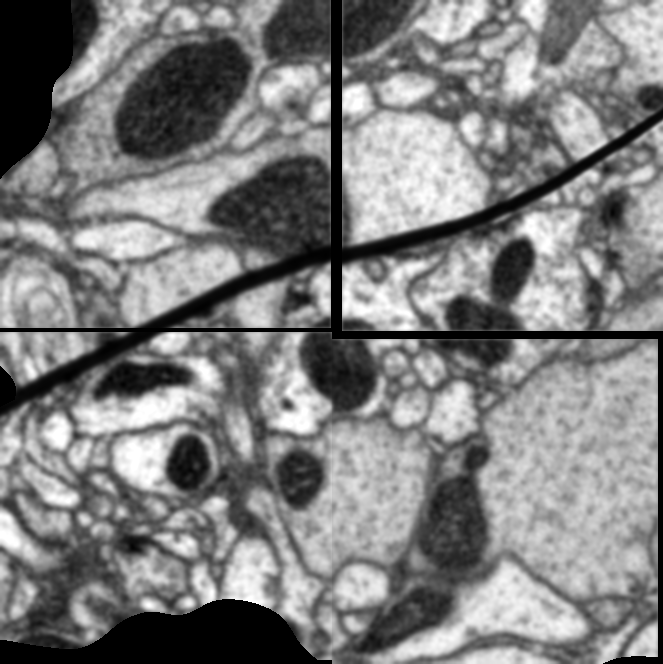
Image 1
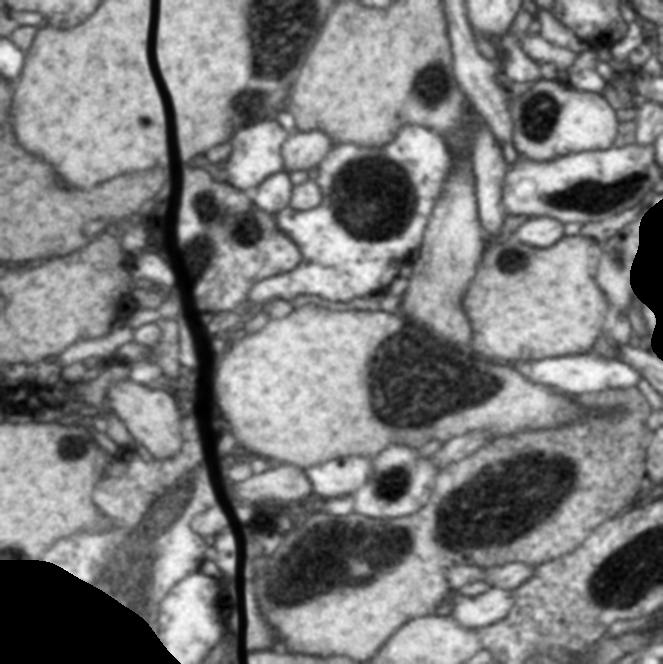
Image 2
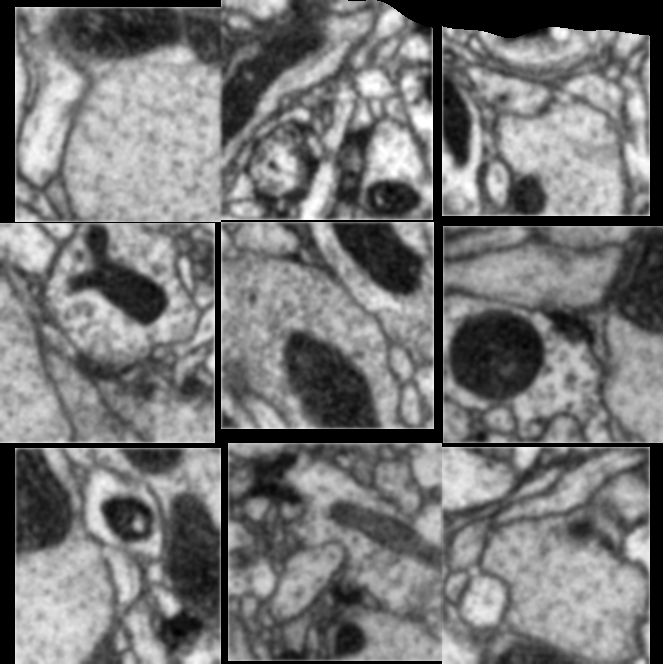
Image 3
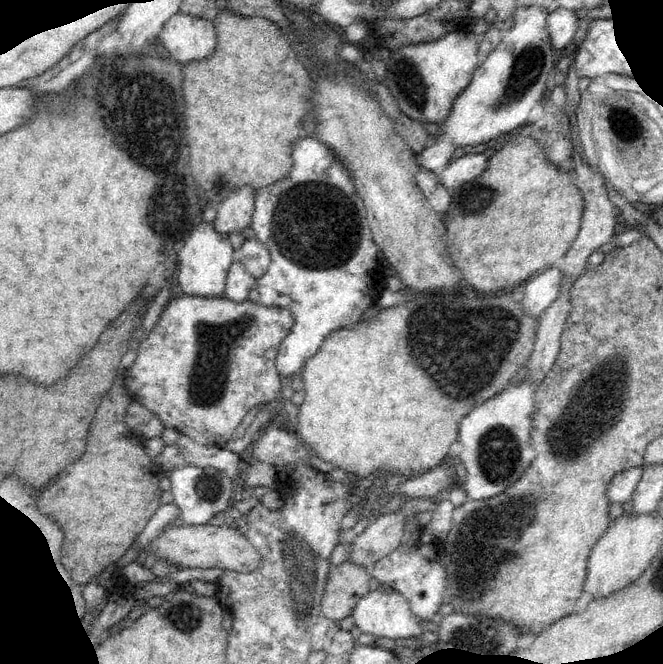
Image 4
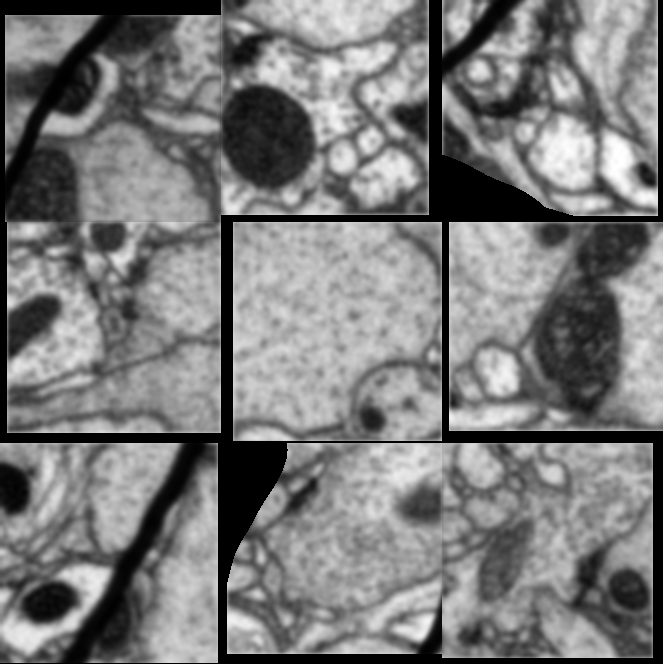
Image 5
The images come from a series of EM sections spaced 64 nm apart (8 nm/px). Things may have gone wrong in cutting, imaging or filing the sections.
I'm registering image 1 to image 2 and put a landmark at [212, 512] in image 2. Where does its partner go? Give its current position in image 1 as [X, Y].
[510, 44]

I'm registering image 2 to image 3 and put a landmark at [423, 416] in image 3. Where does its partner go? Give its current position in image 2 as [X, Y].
[466, 589]

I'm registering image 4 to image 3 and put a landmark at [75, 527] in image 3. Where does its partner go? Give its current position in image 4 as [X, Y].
[465, 409]

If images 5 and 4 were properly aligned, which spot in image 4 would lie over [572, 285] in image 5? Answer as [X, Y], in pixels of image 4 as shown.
[176, 147]

